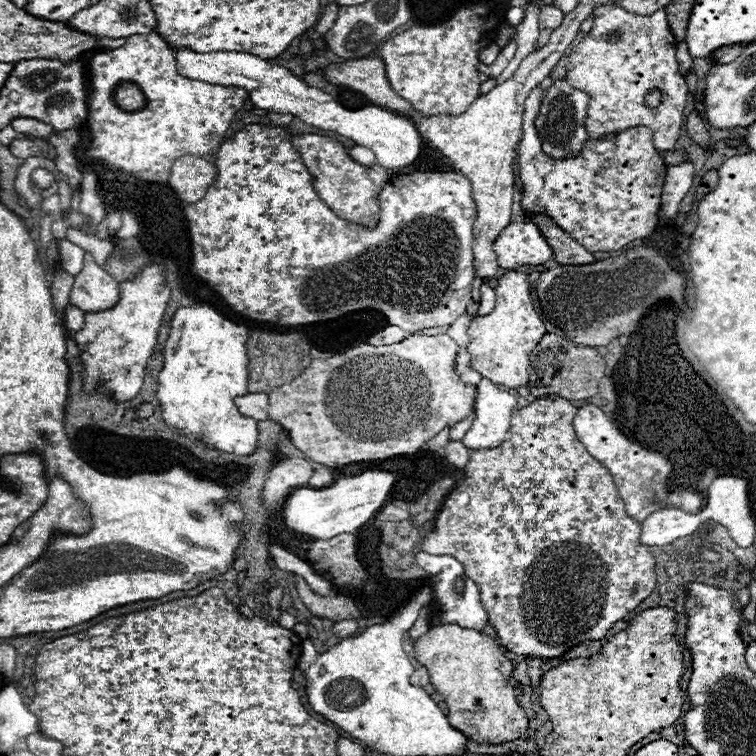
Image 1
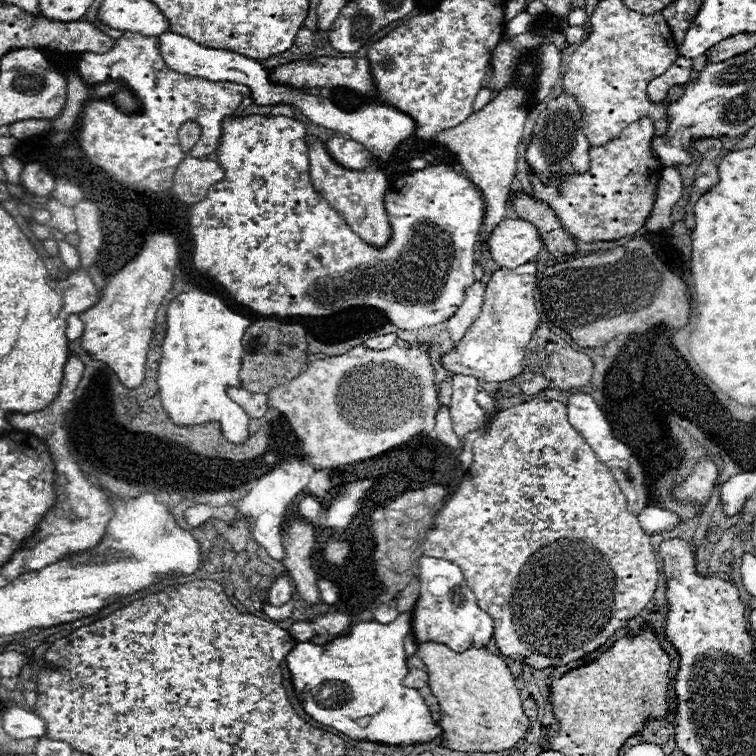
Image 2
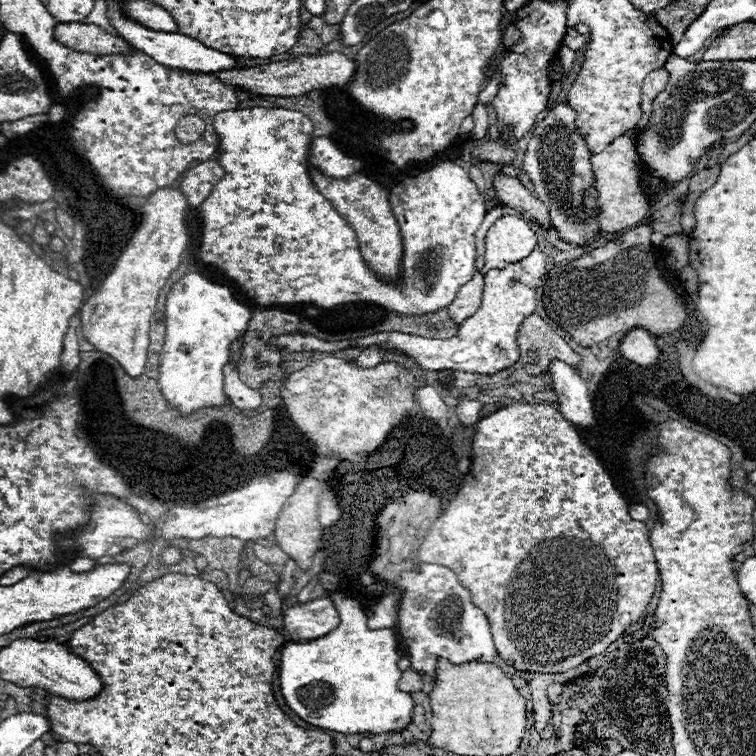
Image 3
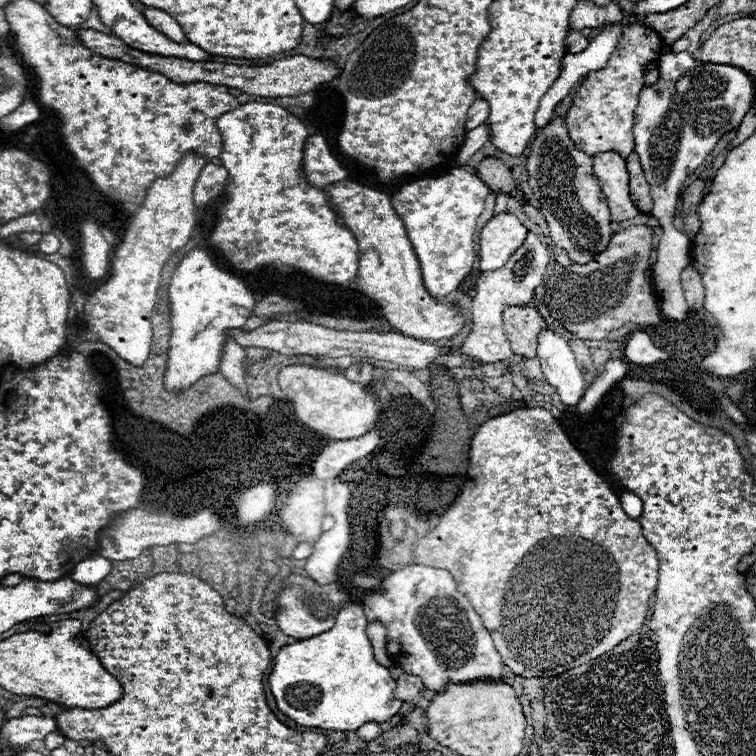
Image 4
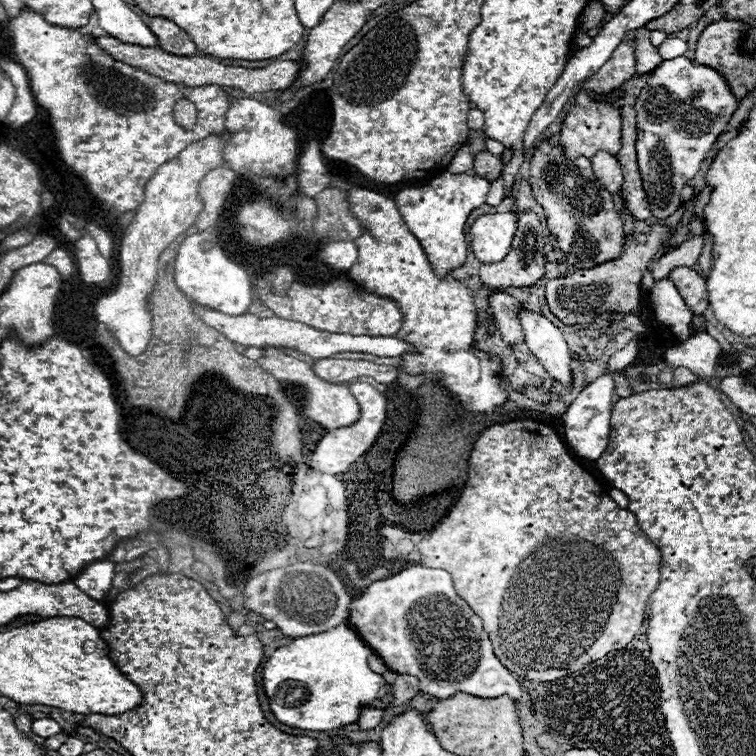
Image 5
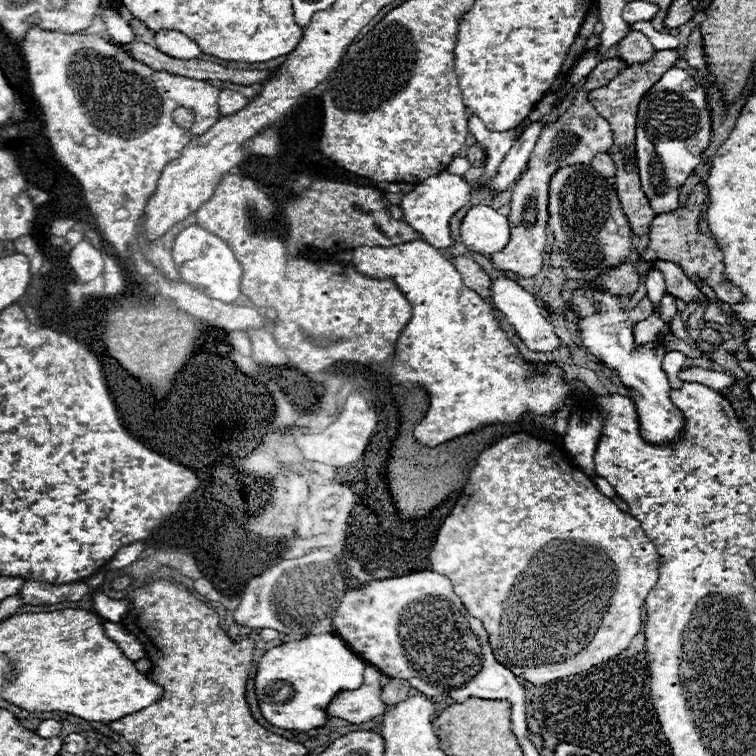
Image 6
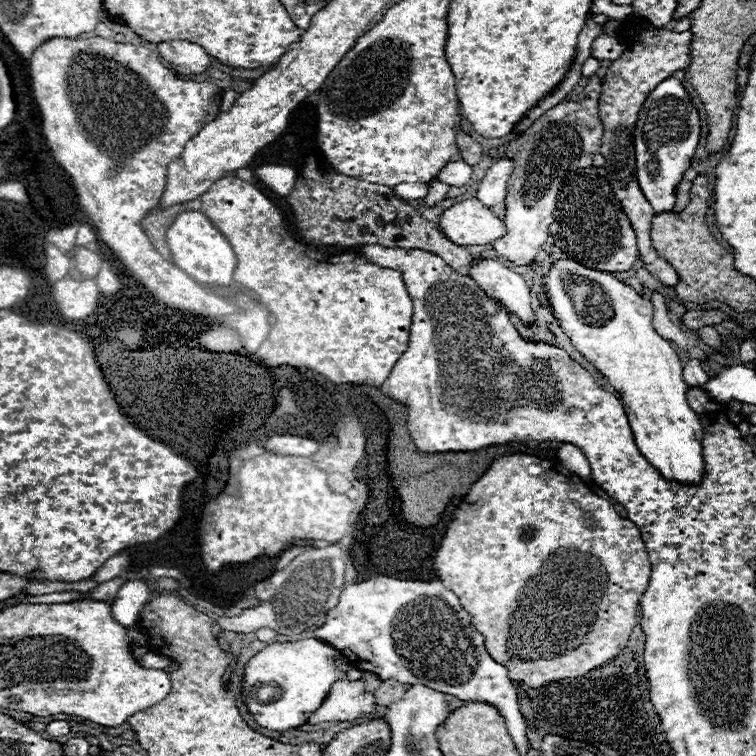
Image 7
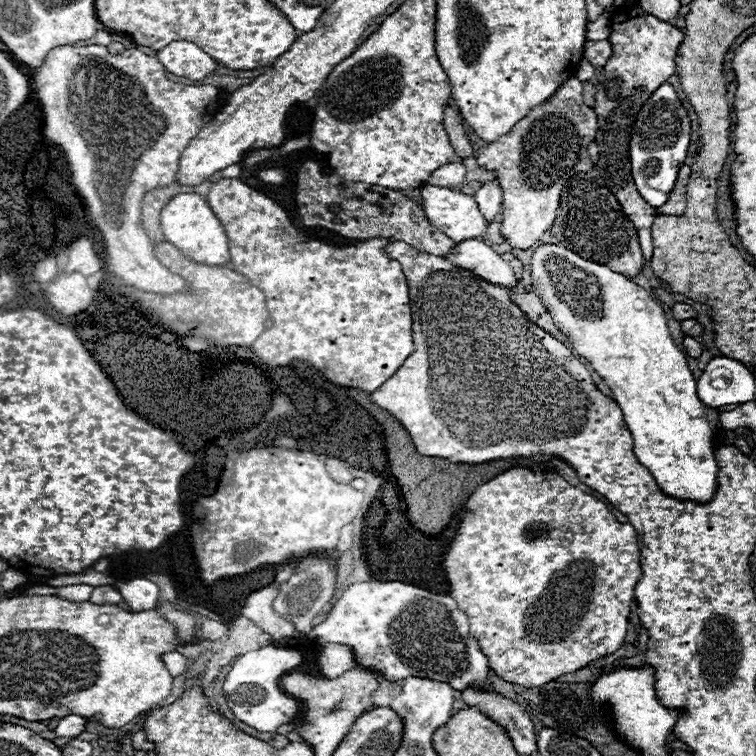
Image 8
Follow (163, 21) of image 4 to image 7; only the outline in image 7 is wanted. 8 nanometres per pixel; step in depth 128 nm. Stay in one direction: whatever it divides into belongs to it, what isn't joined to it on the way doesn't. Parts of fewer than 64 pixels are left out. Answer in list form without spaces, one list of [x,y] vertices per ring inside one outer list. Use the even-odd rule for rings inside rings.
[[[188,40],[160,42],[158,52],[168,64],[172,64],[170,68],[174,68],[178,74],[196,76],[210,68],[210,56],[206,54],[206,50]]]

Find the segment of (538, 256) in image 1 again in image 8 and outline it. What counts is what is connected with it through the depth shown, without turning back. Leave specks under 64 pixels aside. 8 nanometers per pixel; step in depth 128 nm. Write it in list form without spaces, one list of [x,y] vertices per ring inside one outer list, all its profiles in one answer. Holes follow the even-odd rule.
[[[424,184],[420,194],[428,222],[448,234],[454,242],[480,238],[486,232],[486,220],[480,214],[474,196],[430,184]]]

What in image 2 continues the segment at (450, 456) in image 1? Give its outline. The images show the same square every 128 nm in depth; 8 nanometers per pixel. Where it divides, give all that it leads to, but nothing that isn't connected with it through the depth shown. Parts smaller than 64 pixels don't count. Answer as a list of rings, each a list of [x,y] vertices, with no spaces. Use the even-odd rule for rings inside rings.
[[[440,406],[436,410],[436,426],[434,426],[434,432],[436,432],[436,438],[444,446],[460,448],[460,438],[452,430],[452,418],[450,418],[450,412],[448,412],[448,406]]]

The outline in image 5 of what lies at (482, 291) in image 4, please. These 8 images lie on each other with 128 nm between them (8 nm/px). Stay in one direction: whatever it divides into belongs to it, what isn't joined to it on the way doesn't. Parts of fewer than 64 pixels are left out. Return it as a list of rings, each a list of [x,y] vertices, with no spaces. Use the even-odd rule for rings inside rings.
[[[524,210],[520,214],[516,214],[518,218],[518,226],[516,226],[516,234],[514,234],[514,240],[512,240],[512,246],[510,246],[510,252],[506,254],[504,260],[496,262],[496,264],[482,264],[480,268],[480,280],[482,284],[490,290],[490,292],[496,292],[498,288],[506,288],[506,286],[532,286],[536,280],[540,280],[544,276],[544,266],[546,266],[546,260],[544,260],[544,226],[540,222],[540,218],[536,216],[536,212],[532,210]]]

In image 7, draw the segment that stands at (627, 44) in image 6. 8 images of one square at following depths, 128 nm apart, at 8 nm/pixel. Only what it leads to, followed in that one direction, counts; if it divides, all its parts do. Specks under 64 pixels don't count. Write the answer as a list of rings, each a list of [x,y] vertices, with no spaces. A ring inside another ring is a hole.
[[[600,34],[590,50],[590,56],[596,60],[616,60],[624,50],[624,40],[608,36],[608,34]]]

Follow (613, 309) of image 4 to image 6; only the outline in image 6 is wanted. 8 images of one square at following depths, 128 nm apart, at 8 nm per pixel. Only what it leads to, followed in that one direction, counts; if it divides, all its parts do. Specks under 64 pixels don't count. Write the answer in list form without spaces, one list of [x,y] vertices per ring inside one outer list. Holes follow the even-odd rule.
[[[698,184],[690,192],[688,202],[684,204],[684,208],[678,208],[678,210],[668,212],[668,214],[658,214],[652,220],[652,224],[650,224],[650,242],[648,242],[648,250],[644,252],[644,258],[646,260],[658,258],[658,260],[674,262],[688,276],[702,278],[714,290],[714,294],[718,298],[722,298],[722,302],[738,304],[738,302],[742,302],[744,294],[738,286],[724,280],[724,254],[722,254],[722,250],[718,248],[718,244],[710,236],[698,232],[698,216],[700,216],[702,208],[704,208],[704,202],[708,198],[708,190],[702,188],[702,186],[704,184]],[[624,262],[622,266],[610,270],[608,274],[604,274],[602,278],[596,278],[594,282],[612,290],[612,294],[616,296],[626,296],[626,294],[632,294],[636,290],[636,266]]]

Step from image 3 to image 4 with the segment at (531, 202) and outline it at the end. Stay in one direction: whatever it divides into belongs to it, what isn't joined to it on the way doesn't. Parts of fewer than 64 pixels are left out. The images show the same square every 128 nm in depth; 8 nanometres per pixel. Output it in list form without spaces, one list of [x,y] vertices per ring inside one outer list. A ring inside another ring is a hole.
[[[484,158],[478,164],[476,174],[478,174],[480,180],[484,180],[484,184],[490,190],[494,190],[494,192],[508,192],[510,196],[518,194],[518,198],[522,202],[526,202],[524,196],[522,196],[522,192],[516,190],[516,184],[514,184],[514,178],[512,178],[510,168],[502,160],[498,160],[498,158]]]

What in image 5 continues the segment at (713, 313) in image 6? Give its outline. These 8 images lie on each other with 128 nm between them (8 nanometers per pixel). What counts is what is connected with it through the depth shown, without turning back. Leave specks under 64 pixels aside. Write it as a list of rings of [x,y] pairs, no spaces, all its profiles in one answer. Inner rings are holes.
[[[706,232],[703,233],[704,248],[702,249],[701,255],[698,262],[692,267],[701,276],[706,277],[711,271],[711,257],[712,257],[712,237]]]

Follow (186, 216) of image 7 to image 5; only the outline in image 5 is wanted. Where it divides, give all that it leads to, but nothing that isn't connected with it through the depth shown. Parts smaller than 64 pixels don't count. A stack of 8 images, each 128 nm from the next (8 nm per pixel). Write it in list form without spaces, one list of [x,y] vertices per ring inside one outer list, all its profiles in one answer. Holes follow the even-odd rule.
[[[194,232],[182,240],[174,258],[174,278],[180,290],[190,300],[196,300],[204,306],[212,306],[226,314],[248,312],[248,306],[252,302],[246,268],[224,252],[220,238],[214,232]]]

